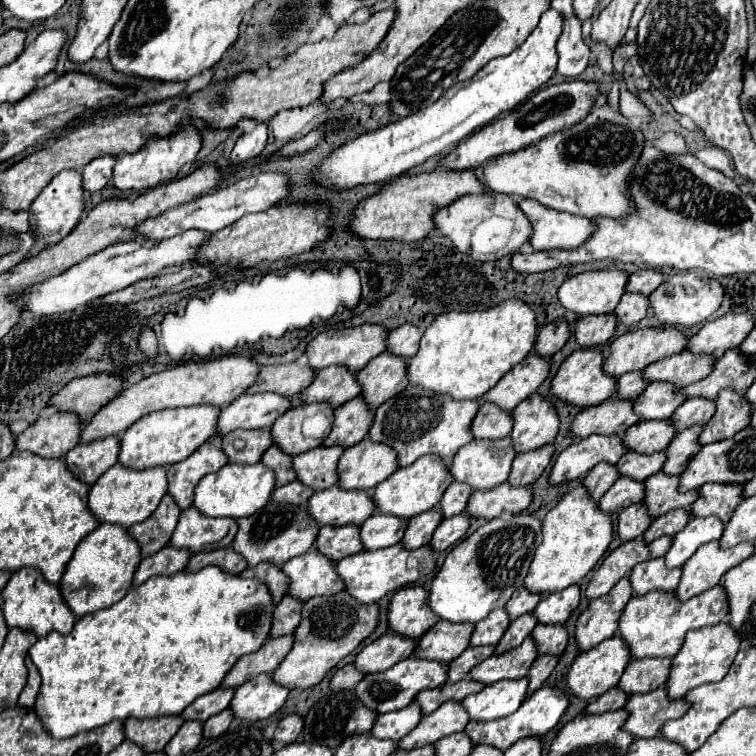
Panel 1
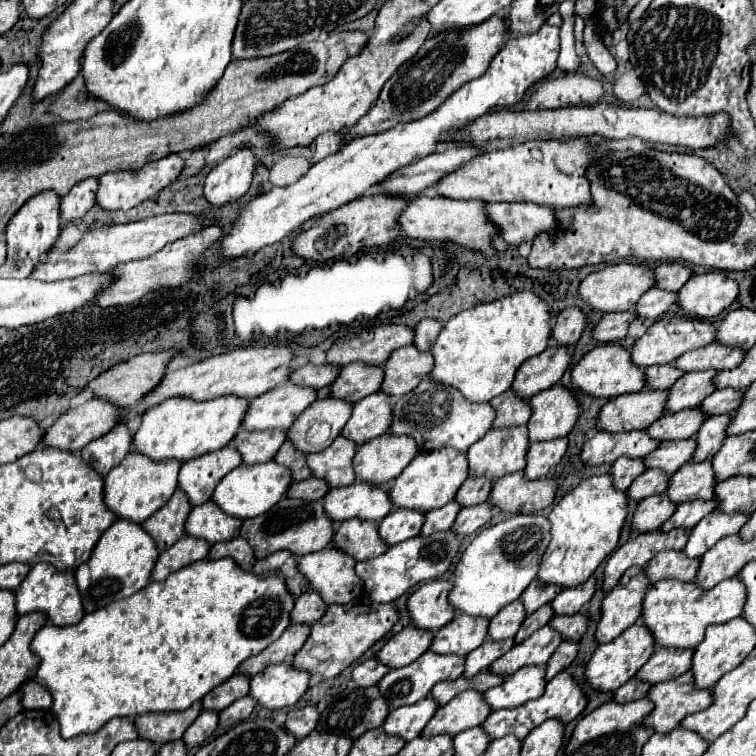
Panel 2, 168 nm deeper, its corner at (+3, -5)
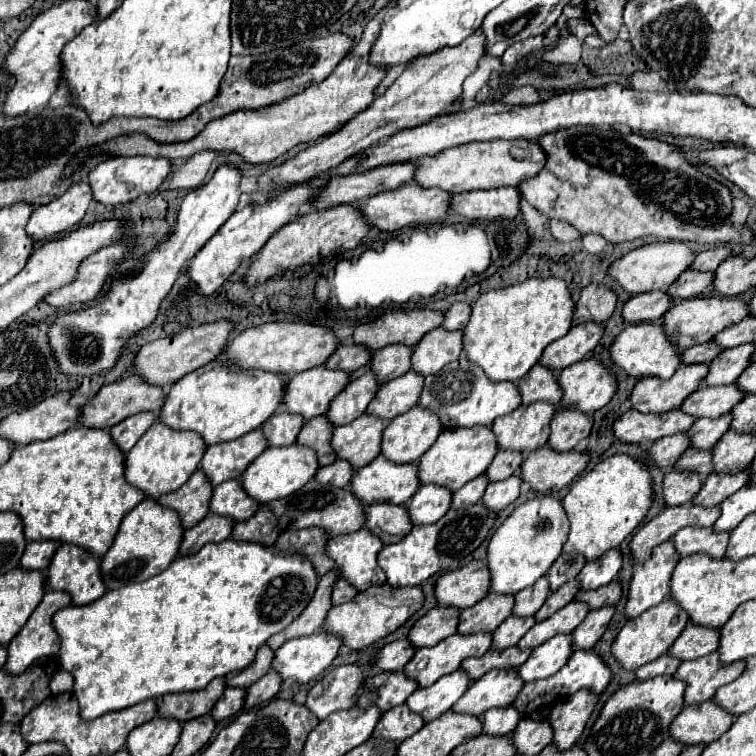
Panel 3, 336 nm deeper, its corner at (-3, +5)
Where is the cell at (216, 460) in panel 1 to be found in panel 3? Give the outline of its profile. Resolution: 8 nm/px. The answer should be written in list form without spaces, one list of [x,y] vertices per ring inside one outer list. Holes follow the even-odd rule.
[[[252,430],[232,442],[208,446],[200,462],[200,470],[206,474],[212,486],[218,486],[226,480],[236,480],[244,468],[264,452],[264,448],[264,434],[260,430]]]

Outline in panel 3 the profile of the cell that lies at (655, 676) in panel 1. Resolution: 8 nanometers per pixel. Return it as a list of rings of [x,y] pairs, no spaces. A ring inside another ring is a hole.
[[[688,624],[666,654],[678,660],[696,660],[714,652],[716,648],[718,648],[716,628],[696,628],[694,624]]]

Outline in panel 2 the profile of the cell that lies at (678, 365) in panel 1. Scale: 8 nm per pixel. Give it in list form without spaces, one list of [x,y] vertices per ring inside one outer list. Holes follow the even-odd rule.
[[[720,342],[702,346],[698,350],[690,350],[686,354],[682,354],[676,362],[672,362],[672,366],[684,370],[684,372],[692,372],[692,370],[730,370],[734,366],[738,366],[738,362],[742,362],[742,358],[746,356],[744,348],[734,348],[734,346],[726,346]]]

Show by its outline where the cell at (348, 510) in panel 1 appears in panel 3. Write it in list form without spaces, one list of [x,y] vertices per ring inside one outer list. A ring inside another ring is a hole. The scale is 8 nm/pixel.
[[[378,456],[372,464],[354,472],[350,480],[352,494],[362,504],[406,504],[420,484],[416,484],[416,466],[392,464]]]

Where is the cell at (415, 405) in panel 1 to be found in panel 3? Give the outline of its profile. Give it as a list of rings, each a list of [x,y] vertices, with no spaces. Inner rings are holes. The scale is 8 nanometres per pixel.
[[[464,356],[456,362],[446,364],[440,372],[424,378],[424,386],[420,392],[418,406],[434,412],[444,430],[452,428],[472,428],[472,426],[490,426],[496,418],[510,414],[520,404],[520,394],[516,392],[516,384],[492,384],[476,364],[468,364]]]

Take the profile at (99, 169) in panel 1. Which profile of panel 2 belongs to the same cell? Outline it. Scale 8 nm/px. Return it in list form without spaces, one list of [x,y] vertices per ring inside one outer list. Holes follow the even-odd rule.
[[[86,178],[78,182],[64,198],[60,198],[60,218],[64,222],[74,222],[84,218],[84,214],[96,204],[98,180]]]

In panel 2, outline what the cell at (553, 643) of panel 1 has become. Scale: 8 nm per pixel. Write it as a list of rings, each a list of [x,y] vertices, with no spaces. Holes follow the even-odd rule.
[[[578,612],[578,614],[556,614],[552,620],[550,620],[550,626],[558,632],[562,632],[564,638],[568,640],[580,640],[588,628],[588,622],[590,622],[590,616],[588,612]]]

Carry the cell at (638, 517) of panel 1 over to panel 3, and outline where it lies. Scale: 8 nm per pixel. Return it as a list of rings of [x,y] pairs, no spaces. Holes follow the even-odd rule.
[[[672,470],[670,474],[666,474],[664,478],[664,486],[662,486],[662,496],[664,496],[664,506],[684,506],[690,504],[692,496],[696,496],[696,492],[700,490],[700,476],[698,474],[682,474]]]

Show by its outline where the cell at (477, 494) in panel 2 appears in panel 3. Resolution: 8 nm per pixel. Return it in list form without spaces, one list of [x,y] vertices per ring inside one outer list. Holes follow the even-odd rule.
[[[498,452],[492,460],[492,464],[486,468],[486,478],[488,482],[498,482],[510,478],[522,464],[524,456],[516,452]]]

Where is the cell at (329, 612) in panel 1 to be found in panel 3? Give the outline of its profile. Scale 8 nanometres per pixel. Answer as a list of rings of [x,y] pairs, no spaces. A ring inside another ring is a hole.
[[[388,584],[370,586],[368,590],[358,592],[350,602],[346,602],[342,606],[332,606],[326,616],[324,630],[328,634],[340,636],[342,644],[348,646],[350,650],[360,650],[360,648],[366,648],[374,642],[378,642],[386,634],[394,632],[416,610],[420,610],[422,604],[424,604],[424,594],[418,586],[408,586],[408,588],[392,588]]]

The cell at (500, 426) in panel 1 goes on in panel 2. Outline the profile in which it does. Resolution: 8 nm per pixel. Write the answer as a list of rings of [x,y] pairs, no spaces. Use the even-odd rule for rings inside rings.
[[[508,390],[506,394],[492,398],[490,404],[496,408],[494,426],[498,428],[522,426],[530,420],[530,400],[518,396],[514,390]]]

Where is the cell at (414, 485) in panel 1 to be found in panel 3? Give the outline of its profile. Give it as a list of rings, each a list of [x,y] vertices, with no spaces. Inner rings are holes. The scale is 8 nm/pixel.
[[[456,428],[452,432],[442,432],[438,440],[430,446],[430,450],[424,452],[422,458],[418,460],[418,480],[422,486],[434,484],[456,492],[466,482],[480,476],[488,468],[496,452],[498,448],[496,442],[492,440],[490,428],[462,428],[462,430]]]

